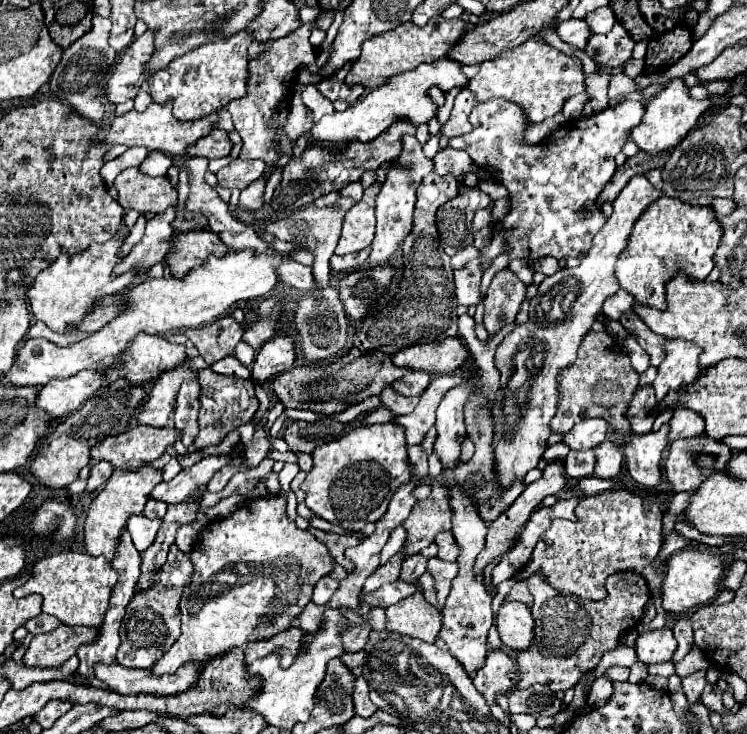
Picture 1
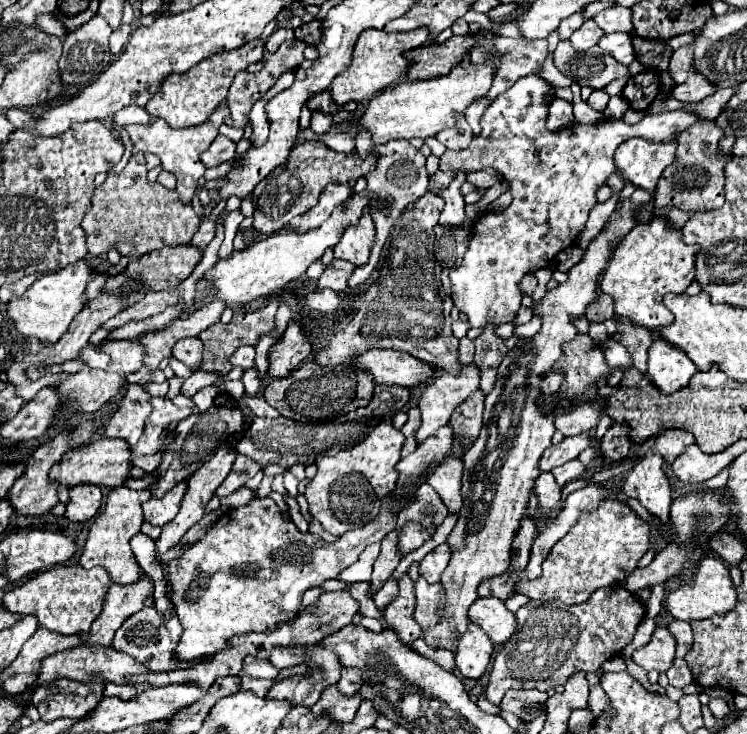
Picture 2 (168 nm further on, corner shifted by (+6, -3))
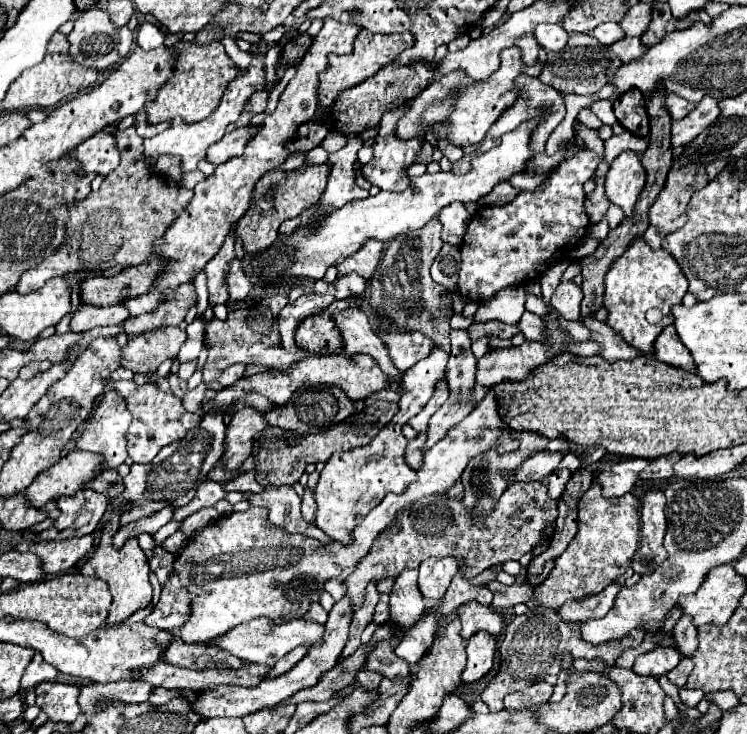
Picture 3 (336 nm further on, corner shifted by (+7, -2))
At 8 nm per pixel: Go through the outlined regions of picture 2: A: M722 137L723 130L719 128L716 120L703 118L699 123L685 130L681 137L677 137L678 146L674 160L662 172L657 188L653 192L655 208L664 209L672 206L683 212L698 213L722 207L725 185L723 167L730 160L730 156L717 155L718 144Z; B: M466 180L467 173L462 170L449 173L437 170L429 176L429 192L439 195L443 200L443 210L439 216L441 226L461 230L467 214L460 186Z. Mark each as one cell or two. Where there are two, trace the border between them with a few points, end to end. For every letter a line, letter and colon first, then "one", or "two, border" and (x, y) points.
A: one
B: two, border (455, 171), (454, 178), (439, 194)

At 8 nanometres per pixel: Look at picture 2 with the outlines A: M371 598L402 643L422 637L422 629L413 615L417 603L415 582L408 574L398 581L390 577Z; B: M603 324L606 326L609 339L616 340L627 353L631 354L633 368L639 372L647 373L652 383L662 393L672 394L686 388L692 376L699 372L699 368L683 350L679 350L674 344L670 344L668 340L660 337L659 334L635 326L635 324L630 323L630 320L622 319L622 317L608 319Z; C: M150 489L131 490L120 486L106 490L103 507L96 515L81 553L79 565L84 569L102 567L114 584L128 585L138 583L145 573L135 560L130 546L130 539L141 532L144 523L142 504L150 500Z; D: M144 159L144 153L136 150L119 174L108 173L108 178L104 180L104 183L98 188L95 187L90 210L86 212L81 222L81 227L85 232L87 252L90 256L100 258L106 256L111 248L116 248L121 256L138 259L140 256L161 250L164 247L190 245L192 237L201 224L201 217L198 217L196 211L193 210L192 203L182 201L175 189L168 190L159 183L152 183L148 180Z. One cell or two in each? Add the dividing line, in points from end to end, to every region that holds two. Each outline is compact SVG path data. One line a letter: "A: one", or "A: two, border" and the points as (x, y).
A: two, border (398, 581), (398, 592), (381, 611)
B: two, border (656, 334), (648, 348), (647, 372)
C: one
D: one

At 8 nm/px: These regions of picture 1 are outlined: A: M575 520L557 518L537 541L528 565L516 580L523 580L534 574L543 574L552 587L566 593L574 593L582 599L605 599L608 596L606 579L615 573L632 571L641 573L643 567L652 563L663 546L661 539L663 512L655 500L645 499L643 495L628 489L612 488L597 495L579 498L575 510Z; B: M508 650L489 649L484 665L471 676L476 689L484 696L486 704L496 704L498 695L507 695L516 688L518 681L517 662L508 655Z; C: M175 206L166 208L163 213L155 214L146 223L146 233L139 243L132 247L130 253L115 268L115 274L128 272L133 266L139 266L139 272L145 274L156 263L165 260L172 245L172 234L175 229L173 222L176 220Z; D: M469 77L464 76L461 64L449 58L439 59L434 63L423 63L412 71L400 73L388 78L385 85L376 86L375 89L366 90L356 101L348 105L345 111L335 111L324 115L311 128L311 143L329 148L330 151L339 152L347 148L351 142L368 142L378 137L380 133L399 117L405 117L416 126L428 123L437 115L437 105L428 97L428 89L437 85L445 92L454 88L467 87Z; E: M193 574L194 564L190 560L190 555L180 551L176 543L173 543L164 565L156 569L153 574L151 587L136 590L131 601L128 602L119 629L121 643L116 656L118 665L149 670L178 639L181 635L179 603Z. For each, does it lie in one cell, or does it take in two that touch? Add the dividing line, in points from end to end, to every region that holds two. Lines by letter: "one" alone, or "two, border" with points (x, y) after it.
A: one
B: one
C: one
D: one
E: one

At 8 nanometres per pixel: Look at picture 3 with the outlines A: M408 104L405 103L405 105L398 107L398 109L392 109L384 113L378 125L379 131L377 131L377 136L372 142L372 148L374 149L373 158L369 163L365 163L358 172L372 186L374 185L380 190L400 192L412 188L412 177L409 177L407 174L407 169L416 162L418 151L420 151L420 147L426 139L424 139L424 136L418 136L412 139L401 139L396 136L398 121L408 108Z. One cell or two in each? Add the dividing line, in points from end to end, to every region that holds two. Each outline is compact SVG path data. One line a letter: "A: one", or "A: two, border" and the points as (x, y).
A: one

